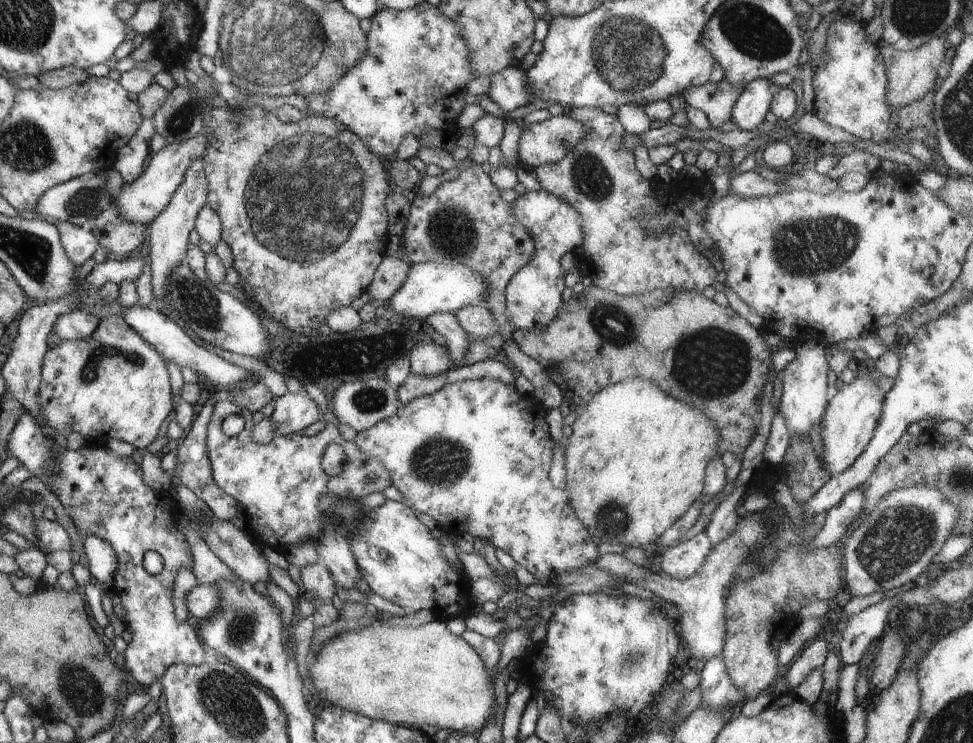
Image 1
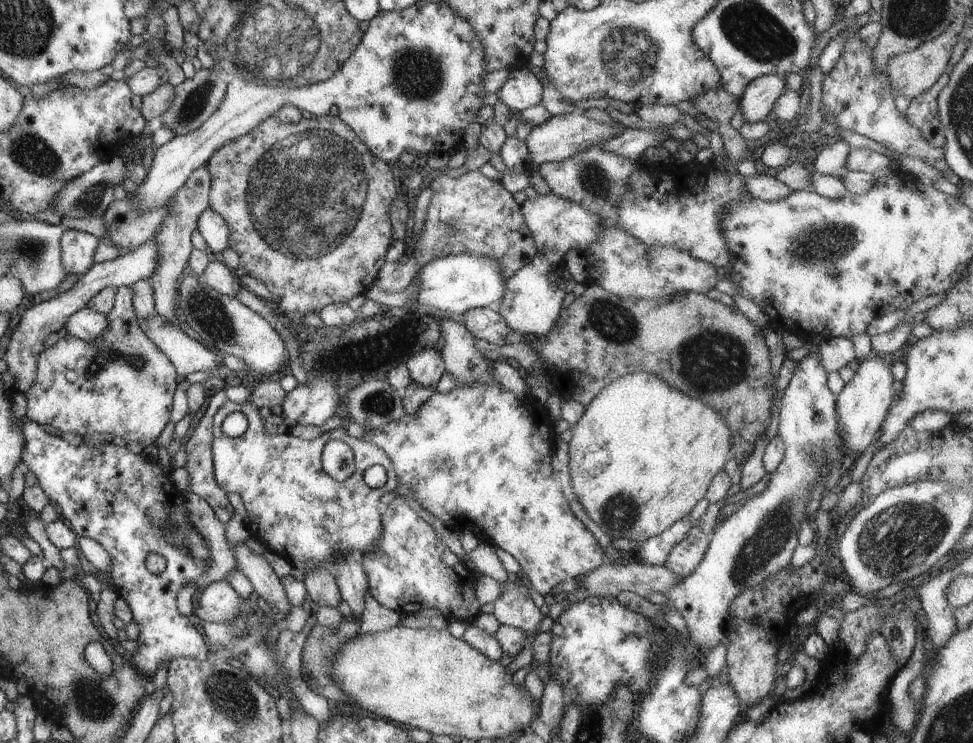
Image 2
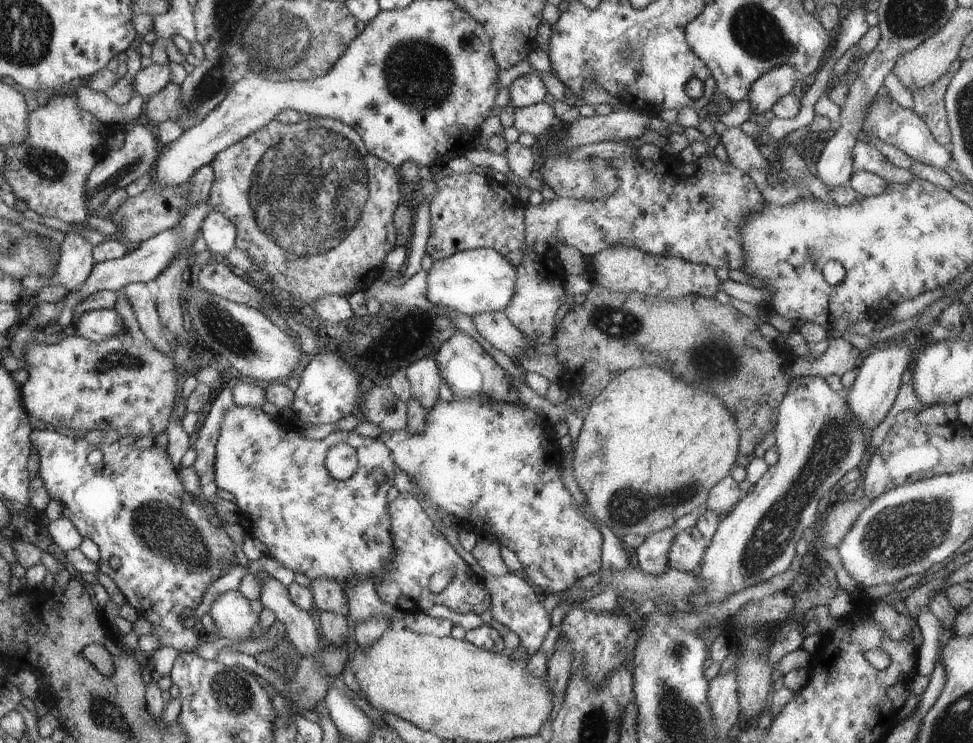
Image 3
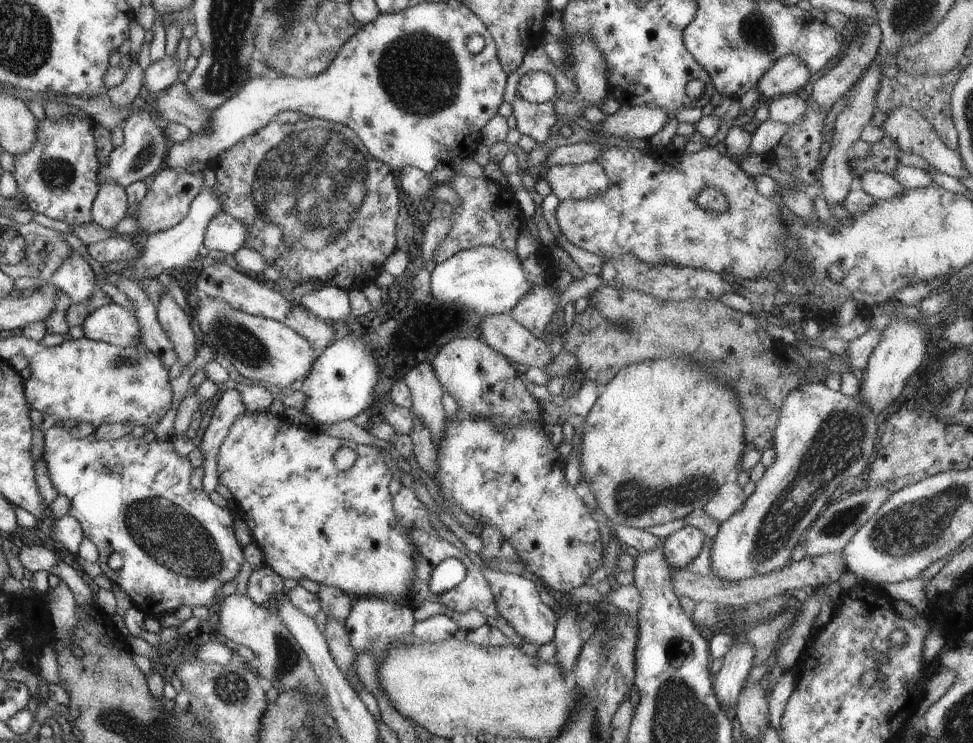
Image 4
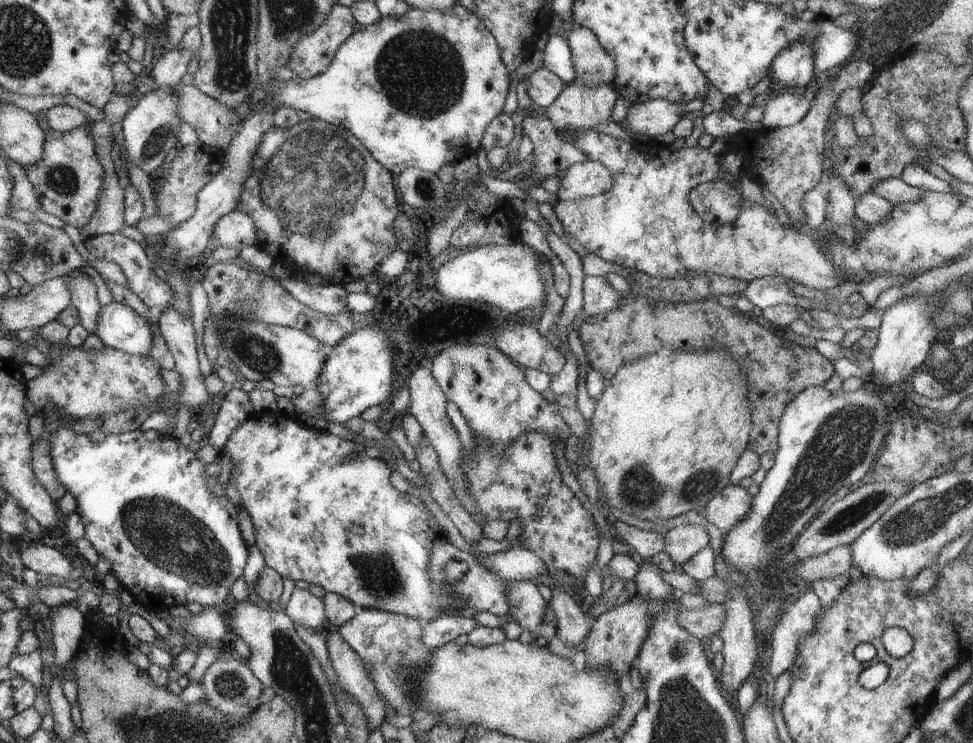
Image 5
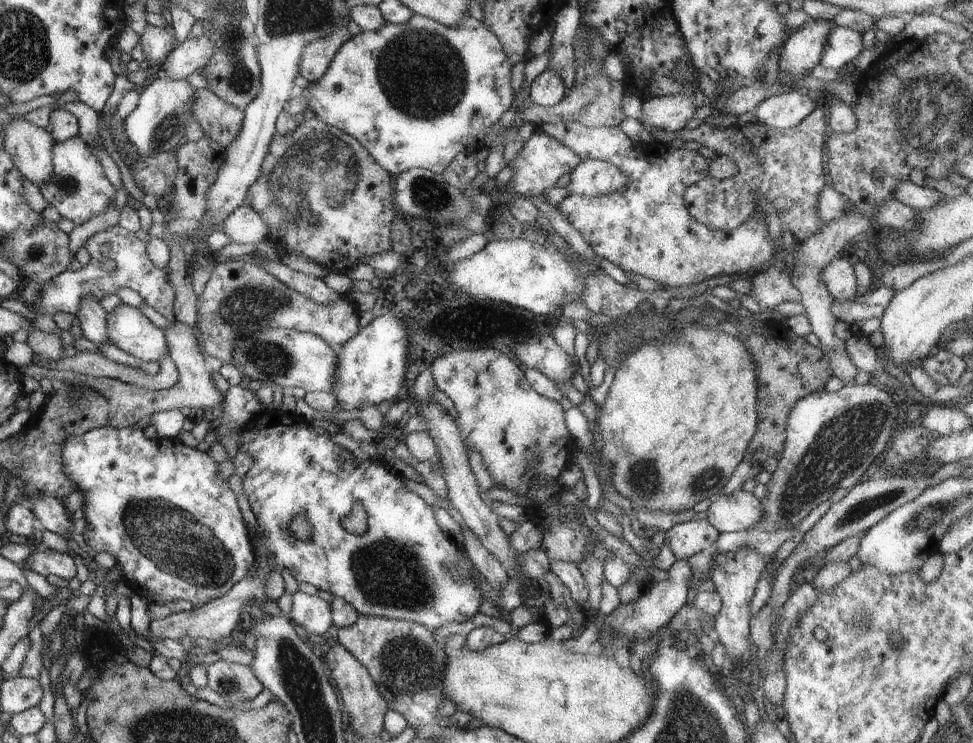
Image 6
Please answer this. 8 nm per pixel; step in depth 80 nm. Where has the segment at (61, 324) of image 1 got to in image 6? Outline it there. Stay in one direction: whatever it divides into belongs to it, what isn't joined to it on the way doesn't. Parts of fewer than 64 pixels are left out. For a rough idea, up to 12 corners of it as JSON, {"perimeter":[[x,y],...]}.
{"perimeter":[[121,303],[108,340],[144,362],[170,354],[166,334],[140,308]]}

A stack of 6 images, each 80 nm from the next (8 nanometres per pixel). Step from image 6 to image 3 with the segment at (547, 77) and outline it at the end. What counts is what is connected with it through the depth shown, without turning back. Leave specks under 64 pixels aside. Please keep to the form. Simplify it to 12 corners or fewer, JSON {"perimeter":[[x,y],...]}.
{"perimeter":[[536,74],[516,78],[510,104],[523,108],[544,103],[546,83]]}

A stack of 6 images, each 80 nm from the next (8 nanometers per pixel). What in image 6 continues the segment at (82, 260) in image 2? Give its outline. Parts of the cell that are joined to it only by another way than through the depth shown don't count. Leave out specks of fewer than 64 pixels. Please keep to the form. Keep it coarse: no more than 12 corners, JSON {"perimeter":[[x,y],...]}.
{"perimeter":[[84,298],[76,314],[83,336],[96,346],[110,344],[107,312]]}

